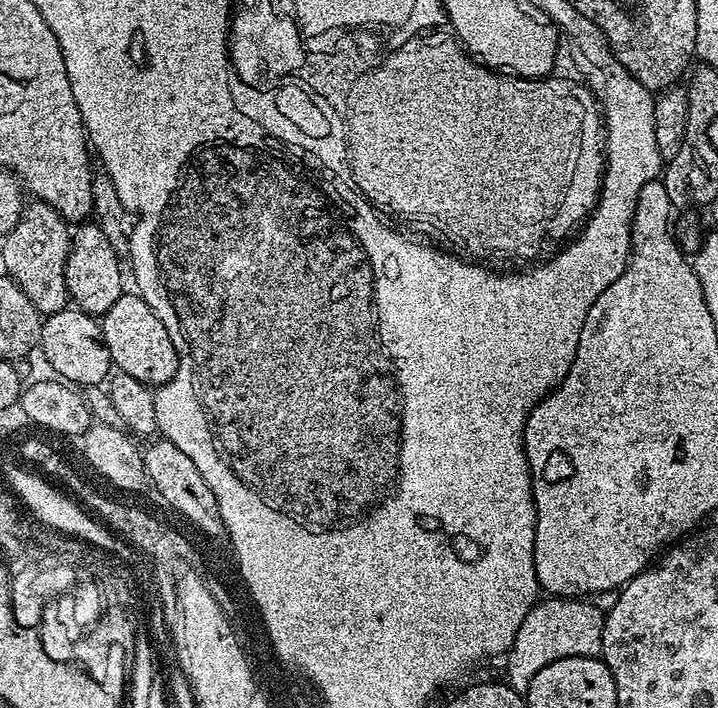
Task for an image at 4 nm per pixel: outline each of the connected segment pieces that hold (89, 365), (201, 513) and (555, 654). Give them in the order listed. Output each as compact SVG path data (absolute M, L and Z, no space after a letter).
M75 306L66 307L41 323L39 351L44 351L45 362L57 372L53 373L61 381L81 386L103 385L109 379L114 365L100 326L101 321L97 317L88 316Z
M163 438L155 440L157 441L148 448L146 446L141 453L145 475L151 487L153 484L161 498L186 519L190 520L194 514L198 514L196 526L202 533L212 538L223 539L226 534L225 523L221 520L217 499L206 480L202 478L202 474L199 473L198 466L194 465L188 454L183 453L169 440Z
M544 598L535 604L530 614L522 618L522 626L518 626L518 634L514 634L514 642L506 653L506 683L514 689L526 690L534 674L550 662L579 656L599 657L605 613L592 604L595 603L584 598Z

